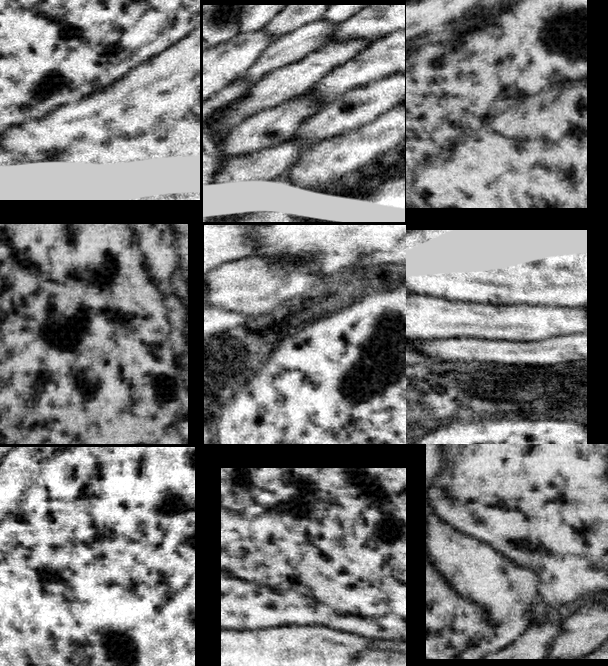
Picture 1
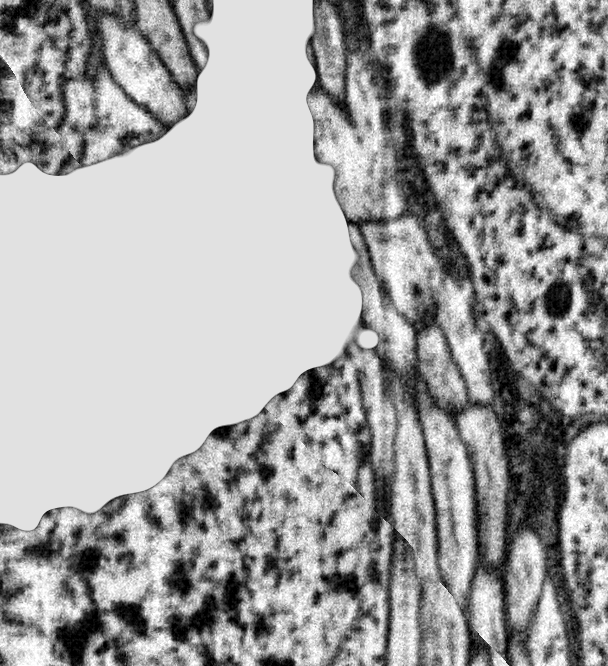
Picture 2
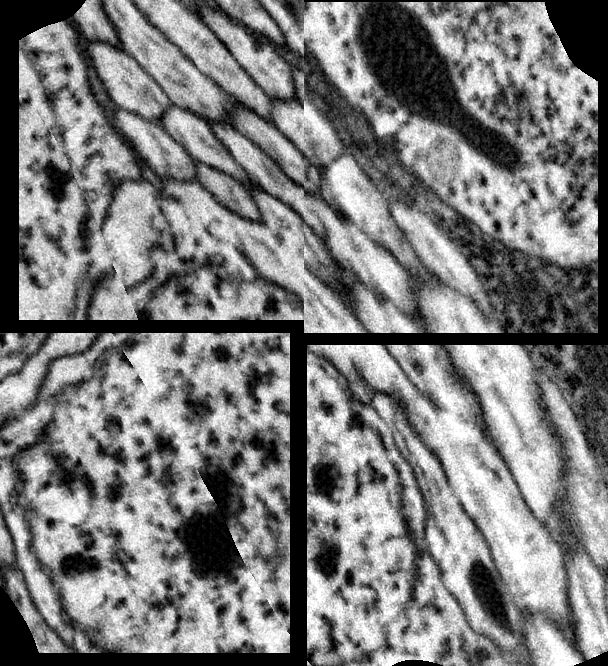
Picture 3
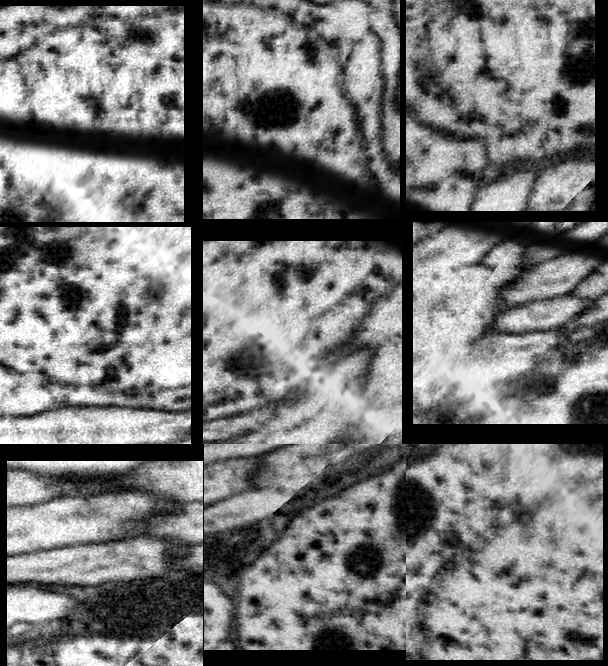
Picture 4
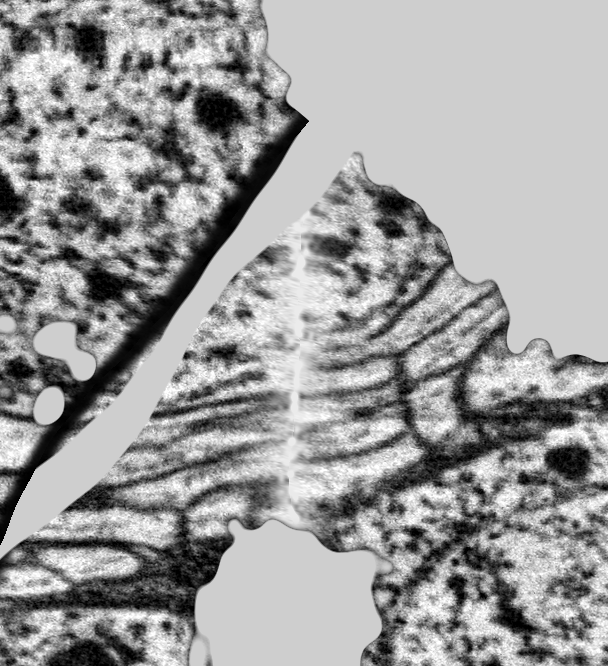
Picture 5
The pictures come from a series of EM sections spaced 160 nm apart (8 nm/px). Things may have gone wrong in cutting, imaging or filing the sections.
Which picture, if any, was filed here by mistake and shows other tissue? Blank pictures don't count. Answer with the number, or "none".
none

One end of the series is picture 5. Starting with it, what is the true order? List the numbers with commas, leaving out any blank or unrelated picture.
5, 2, 4, 1, 3

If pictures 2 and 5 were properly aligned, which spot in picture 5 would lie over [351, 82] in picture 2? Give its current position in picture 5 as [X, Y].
[556, 385]

